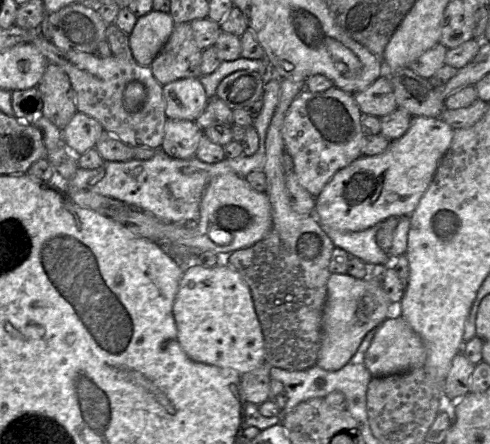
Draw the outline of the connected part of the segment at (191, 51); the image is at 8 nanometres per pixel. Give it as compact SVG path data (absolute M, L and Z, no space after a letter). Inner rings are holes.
M190 22L179 23L150 68L162 86L181 78L200 79L202 51L196 45Z

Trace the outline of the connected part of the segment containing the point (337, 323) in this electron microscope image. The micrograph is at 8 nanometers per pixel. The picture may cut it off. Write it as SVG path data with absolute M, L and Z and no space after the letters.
M331 273L322 316L322 344L316 366L327 371L344 367L354 356L366 334L388 319L387 312L391 303L380 279L365 280L347 273Z

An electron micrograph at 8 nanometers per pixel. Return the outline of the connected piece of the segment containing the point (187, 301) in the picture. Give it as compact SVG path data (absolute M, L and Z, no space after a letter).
M198 263L184 269L173 304L177 338L185 354L193 361L235 370L240 375L265 363L264 336L255 311L251 290L231 266L205 267Z

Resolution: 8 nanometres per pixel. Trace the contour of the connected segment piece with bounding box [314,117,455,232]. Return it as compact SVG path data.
M413 117L413 120L411 122L411 125L408 131L401 138L395 141L391 141L390 146L384 153L377 156L361 156L360 158L353 161L350 165L348 165L345 168L342 168L341 170L337 171L334 174L334 176L325 185L323 190L315 199L315 208L314 208L315 217L318 219L322 227L328 226L340 231L357 232L357 231L363 231L372 226L375 226L376 224L386 220L391 216L411 216L411 214L417 208L421 198L423 197L423 195L429 188L430 184L432 183L434 176L437 172L437 169L439 167L439 164L451 145L451 142L454 137L454 133L455 133L455 129L452 128L441 118Z

